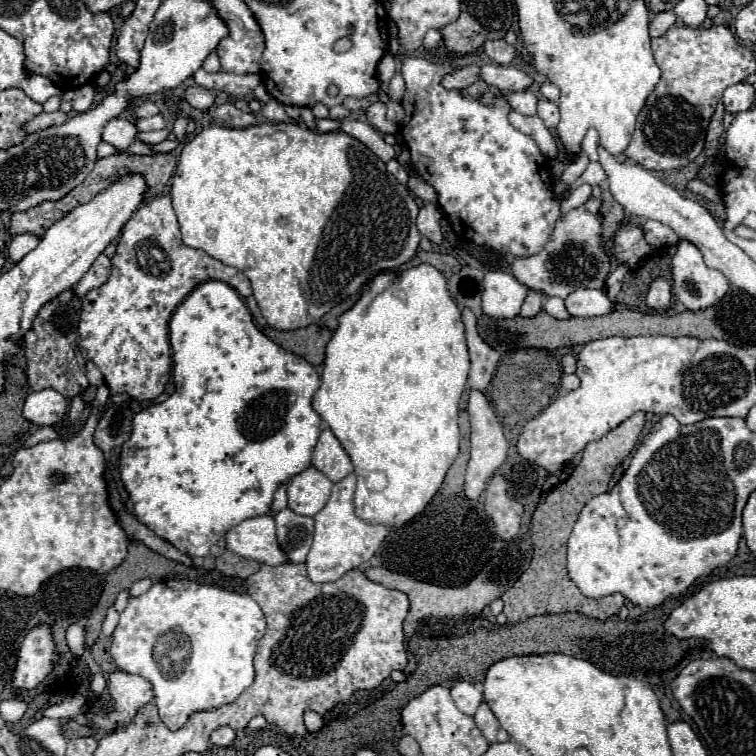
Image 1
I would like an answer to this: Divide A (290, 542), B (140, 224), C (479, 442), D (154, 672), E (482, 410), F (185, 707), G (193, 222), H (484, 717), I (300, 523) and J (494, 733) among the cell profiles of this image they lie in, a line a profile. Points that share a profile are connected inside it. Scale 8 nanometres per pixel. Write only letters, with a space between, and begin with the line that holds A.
A I
B
C E
D F
G
H J

